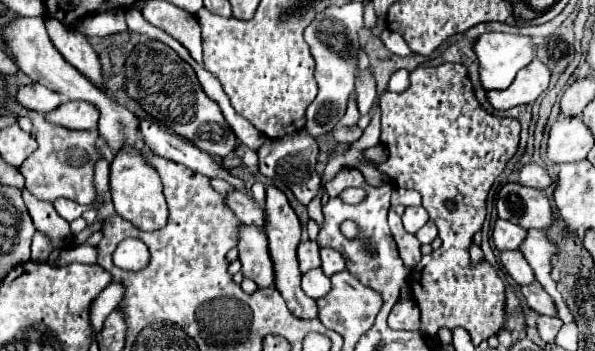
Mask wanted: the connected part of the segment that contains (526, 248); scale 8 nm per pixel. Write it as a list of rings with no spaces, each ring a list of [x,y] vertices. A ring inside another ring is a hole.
[[[533,229],[533,231],[529,231],[529,235],[525,239],[525,245],[521,245],[521,253],[525,255],[527,263],[531,265],[531,269],[535,273],[537,281],[541,283],[541,287],[555,299],[559,319],[563,323],[571,323],[573,315],[571,315],[565,299],[557,291],[555,281],[551,279],[551,259],[559,253],[559,245],[553,239],[549,239],[543,231]]]

